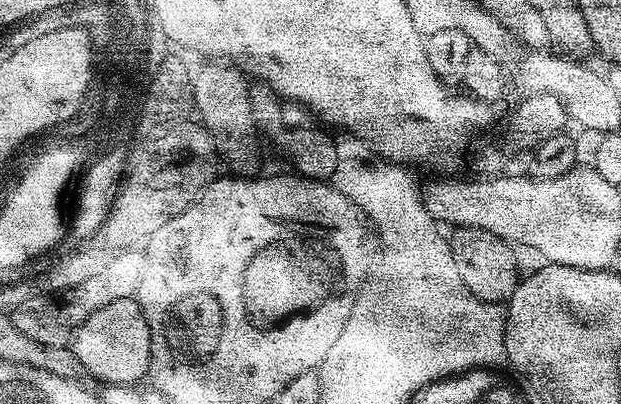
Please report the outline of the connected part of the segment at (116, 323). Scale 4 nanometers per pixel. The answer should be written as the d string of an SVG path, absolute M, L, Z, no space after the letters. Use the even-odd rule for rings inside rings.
M135 298L110 302L110 306L102 306L98 314L90 314L82 326L73 334L70 346L74 354L78 354L82 366L90 370L90 374L104 384L139 384L147 377L150 366L150 326L146 326L146 318L142 314L140 304Z

